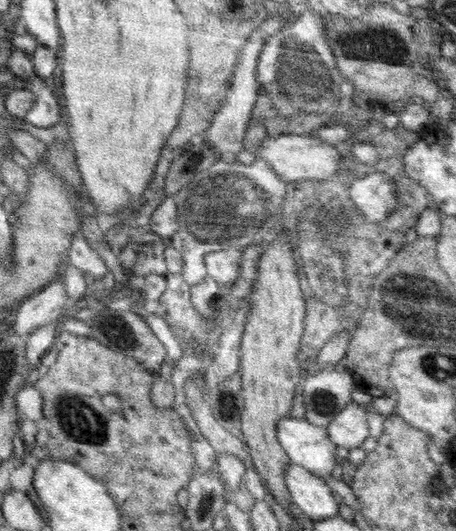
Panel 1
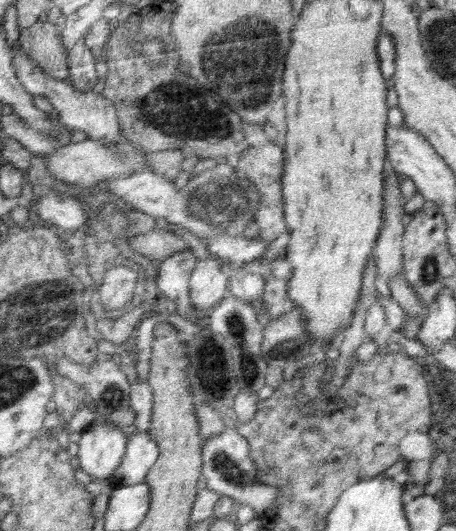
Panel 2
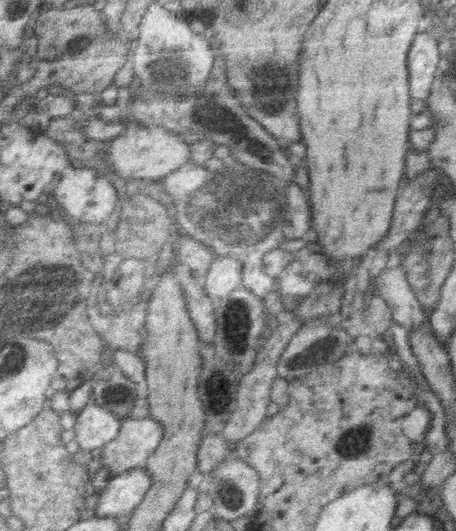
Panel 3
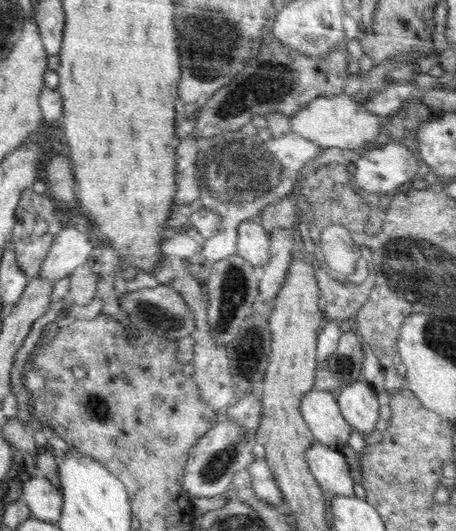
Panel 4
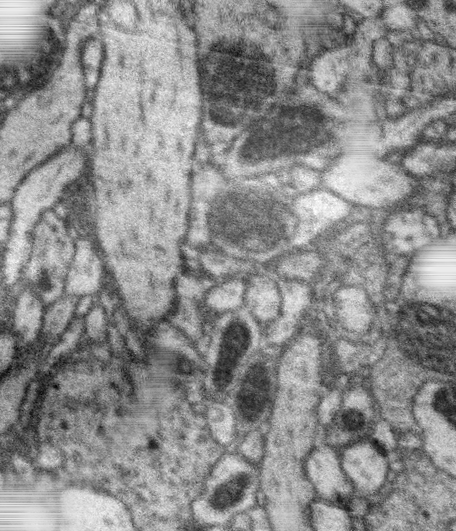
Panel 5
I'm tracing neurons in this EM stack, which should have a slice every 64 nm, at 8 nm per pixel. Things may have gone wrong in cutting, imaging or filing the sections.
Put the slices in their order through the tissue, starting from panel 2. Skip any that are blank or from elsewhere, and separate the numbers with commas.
2, 5, 4, 3, 1

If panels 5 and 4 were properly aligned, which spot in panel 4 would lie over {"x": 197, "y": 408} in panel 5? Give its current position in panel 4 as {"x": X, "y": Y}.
{"x": 192, "y": 366}

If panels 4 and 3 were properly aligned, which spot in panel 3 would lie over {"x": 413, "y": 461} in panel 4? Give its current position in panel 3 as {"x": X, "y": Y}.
{"x": 33, "y": 477}

